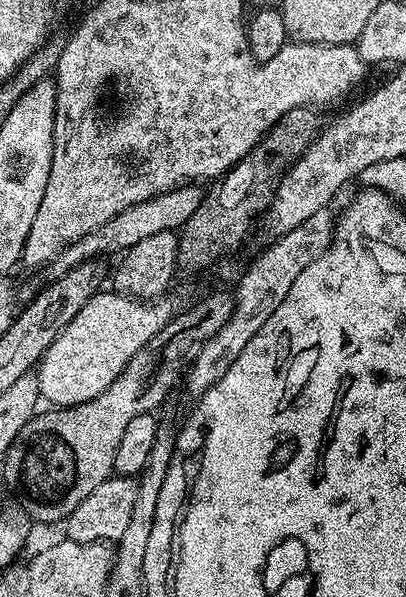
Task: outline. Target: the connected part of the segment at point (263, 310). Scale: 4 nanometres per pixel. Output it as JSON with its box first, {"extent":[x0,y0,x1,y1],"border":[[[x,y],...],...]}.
{"extent":[184,207,334,398],"border":[[[329,207],[319,209],[318,212],[314,212],[314,215],[310,216],[309,219],[304,220],[302,224],[298,224],[297,228],[292,228],[290,232],[277,235],[272,240],[273,243],[262,254],[258,255],[245,270],[237,282],[236,288],[232,290],[233,302],[230,318],[228,318],[226,324],[224,324],[206,344],[200,347],[196,357],[189,365],[184,378],[184,385],[186,384],[186,390],[193,398],[199,398],[225,375],[226,369],[238,358],[239,352],[242,352],[242,349],[244,349],[246,344],[257,334],[262,324],[266,322],[270,315],[273,314],[275,308],[278,308],[282,300],[285,299],[285,296],[289,294],[294,280],[329,246],[332,241],[331,231],[334,226],[334,214],[331,214],[330,211],[331,209]]]}

